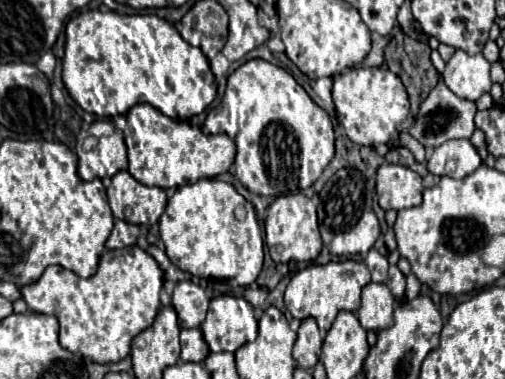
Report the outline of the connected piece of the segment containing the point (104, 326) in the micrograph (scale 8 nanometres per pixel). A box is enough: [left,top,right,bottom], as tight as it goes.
[20,245,164,363]

